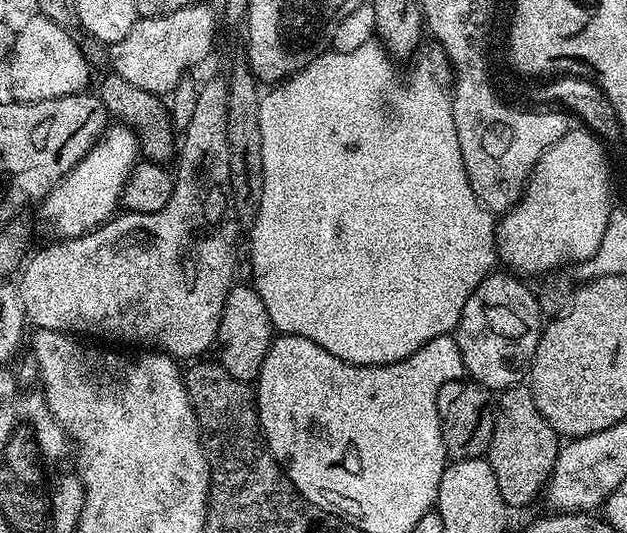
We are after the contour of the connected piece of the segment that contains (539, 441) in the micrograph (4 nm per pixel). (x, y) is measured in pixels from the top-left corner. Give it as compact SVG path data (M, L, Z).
M514 385L504 388L496 396L495 406L497 416L487 458L506 508L525 507L536 501L540 491L542 494L546 490L557 460L559 436L539 413L535 397L528 386Z

